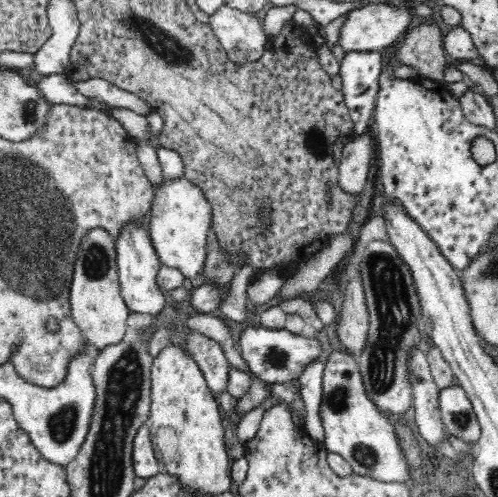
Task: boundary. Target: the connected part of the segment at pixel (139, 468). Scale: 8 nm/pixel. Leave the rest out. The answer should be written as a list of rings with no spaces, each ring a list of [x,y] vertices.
[[[150,424],[140,427],[134,443],[133,467],[136,476],[150,478],[160,474],[160,460],[153,448]]]

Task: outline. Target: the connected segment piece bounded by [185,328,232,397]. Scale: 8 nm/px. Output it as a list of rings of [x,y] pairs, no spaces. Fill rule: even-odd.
[[[185,328],[185,331],[191,331],[187,336],[188,349],[203,369],[212,392],[218,397],[228,393],[232,368],[219,341],[212,340],[192,329]]]

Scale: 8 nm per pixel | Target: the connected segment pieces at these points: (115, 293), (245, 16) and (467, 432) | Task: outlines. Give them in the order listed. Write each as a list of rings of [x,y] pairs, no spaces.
[[[94,230],[84,240],[76,261],[76,272],[70,286],[70,304],[74,322],[80,327],[81,334],[96,350],[118,344],[124,336],[126,319],[130,310],[122,296],[119,272],[116,262],[114,238],[100,230]]]
[[[227,2],[208,15],[208,24],[232,60],[244,64],[262,56],[269,37],[256,15]]]
[[[448,385],[440,389],[439,403],[444,422],[454,436],[476,440],[481,435],[479,420],[462,385]]]

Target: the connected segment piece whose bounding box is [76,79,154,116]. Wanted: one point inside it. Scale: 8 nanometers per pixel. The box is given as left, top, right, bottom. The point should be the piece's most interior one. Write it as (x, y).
(110, 95)

